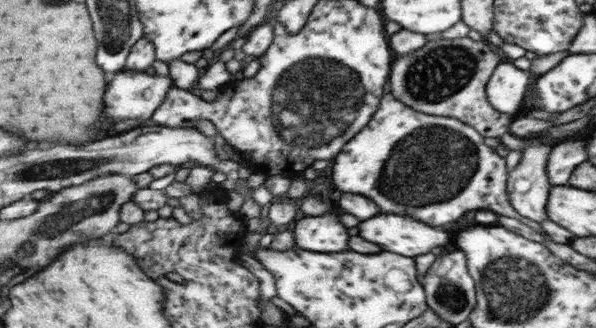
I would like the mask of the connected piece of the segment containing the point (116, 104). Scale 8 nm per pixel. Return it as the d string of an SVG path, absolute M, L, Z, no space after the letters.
M127 69L122 72L116 72L109 76L108 79L108 108L106 108L106 118L104 122L114 124L128 119L142 119L146 123L151 123L151 118L159 110L164 100L167 99L168 92L175 87L175 80L168 75L152 75L145 72L134 72Z

